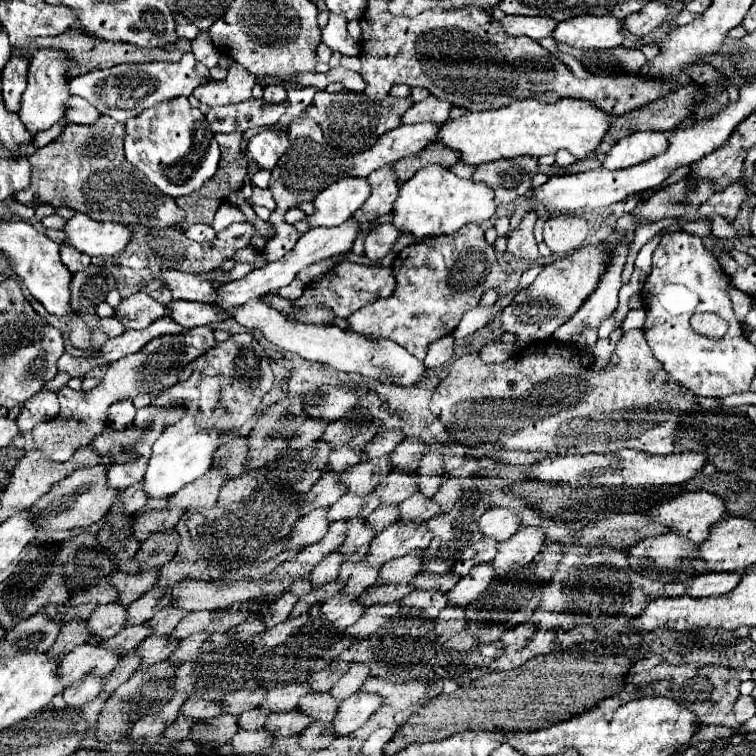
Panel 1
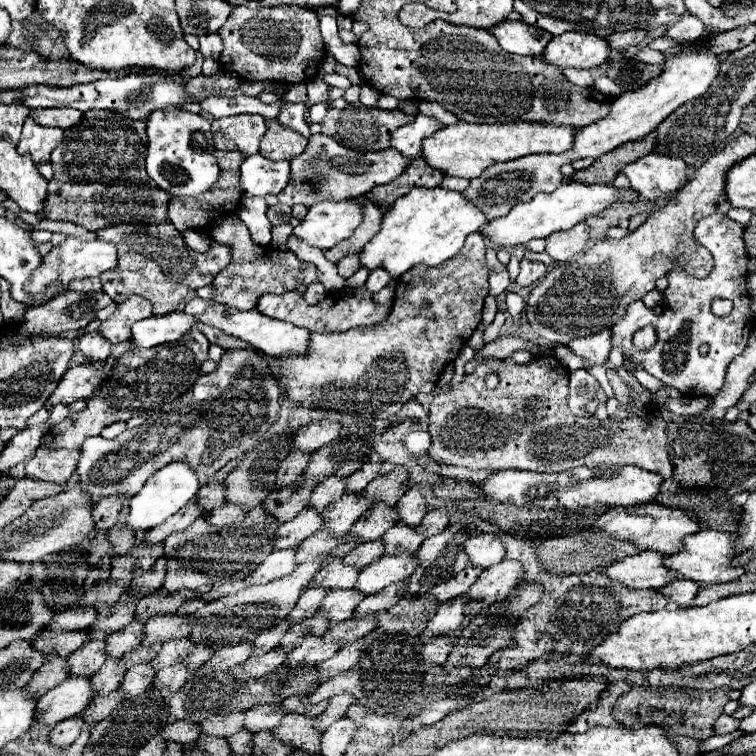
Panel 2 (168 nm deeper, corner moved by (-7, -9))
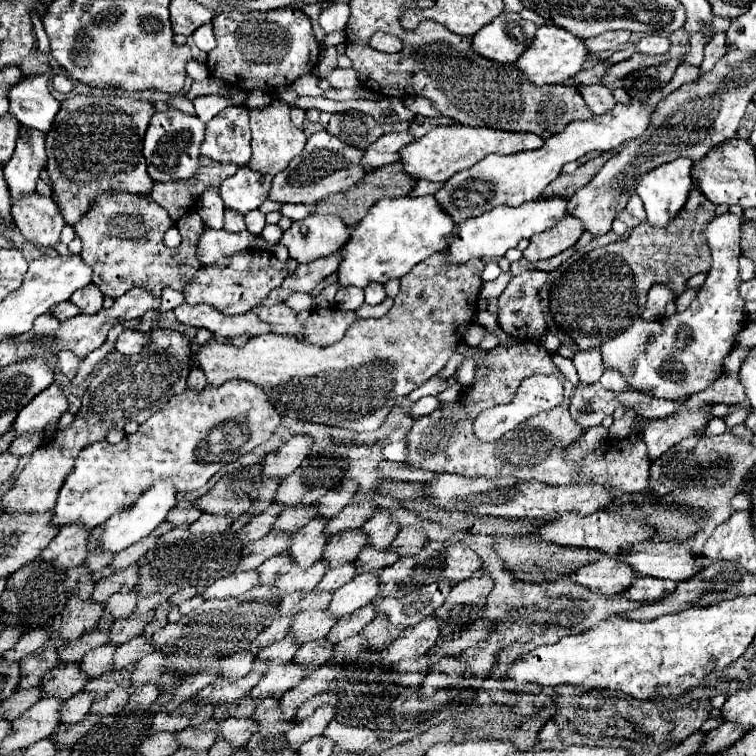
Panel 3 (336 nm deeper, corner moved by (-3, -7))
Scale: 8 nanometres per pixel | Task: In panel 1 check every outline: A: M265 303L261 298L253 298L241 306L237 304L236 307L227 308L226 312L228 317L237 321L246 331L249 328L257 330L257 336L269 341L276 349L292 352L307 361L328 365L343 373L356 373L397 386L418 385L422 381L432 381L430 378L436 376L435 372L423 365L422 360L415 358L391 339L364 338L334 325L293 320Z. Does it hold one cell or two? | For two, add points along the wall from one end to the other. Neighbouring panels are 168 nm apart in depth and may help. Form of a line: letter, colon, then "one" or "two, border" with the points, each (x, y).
A: one

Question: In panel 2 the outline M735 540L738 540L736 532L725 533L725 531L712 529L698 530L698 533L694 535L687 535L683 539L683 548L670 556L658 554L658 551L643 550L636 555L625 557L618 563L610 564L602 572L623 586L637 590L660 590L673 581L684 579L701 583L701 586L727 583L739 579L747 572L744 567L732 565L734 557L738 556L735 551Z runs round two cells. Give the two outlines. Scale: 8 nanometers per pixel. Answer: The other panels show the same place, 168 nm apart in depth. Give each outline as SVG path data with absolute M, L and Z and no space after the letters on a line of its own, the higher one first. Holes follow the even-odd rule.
M703 529L698 530L694 535L687 535L683 539L683 548L670 556L663 558L663 566L669 570L675 570L679 580L690 580L701 583L701 586L727 583L739 579L747 570L738 565L732 565L734 557L738 554L735 551L735 540L738 536L735 533L725 533L725 531Z
M643 550L610 564L602 572L630 589L660 590L679 580L675 570L663 566L663 558L665 556L658 554L658 551Z

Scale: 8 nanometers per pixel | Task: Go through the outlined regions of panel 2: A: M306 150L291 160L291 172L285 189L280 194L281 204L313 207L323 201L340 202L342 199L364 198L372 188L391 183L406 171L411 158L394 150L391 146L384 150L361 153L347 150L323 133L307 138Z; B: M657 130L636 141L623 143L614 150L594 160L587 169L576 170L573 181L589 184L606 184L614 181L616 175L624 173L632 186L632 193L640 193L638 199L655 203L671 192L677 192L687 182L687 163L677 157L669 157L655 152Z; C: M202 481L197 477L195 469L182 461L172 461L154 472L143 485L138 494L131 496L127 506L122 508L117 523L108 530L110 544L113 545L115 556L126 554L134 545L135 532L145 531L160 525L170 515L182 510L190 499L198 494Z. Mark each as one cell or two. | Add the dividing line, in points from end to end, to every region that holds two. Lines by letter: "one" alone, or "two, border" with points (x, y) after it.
A: one
B: two, border (652, 150), (629, 162), (622, 171)
C: two, border (127, 505), (129, 513), (125, 523), (134, 532)

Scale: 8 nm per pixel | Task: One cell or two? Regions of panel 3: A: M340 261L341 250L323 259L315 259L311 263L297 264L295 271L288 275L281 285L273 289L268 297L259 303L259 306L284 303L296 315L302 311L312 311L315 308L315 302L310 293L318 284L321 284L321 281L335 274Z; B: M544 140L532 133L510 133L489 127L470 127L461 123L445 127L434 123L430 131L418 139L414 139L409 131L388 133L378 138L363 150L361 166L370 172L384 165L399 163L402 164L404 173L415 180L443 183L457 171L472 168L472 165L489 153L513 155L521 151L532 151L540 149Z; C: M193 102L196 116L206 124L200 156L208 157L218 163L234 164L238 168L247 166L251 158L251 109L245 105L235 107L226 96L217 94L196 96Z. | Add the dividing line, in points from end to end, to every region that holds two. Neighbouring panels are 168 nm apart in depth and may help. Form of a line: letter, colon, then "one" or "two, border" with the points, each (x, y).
A: two, border (309, 294), (306, 292), (293, 292), (283, 302)
B: two, border (414, 140), (411, 140), (398, 152), (399, 162)
C: two, border (230, 103), (218, 113), (207, 124)

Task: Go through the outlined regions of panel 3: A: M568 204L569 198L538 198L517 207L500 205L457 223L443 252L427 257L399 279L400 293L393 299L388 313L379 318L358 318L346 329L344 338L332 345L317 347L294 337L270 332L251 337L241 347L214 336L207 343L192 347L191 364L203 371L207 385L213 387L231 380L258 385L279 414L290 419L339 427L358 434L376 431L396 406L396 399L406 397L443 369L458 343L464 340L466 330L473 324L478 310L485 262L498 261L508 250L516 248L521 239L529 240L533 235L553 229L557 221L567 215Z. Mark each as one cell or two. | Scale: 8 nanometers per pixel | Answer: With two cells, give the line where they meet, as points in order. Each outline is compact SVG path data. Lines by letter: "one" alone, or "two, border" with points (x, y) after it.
A: two, border (443, 252), (450, 264), (461, 264), (470, 258), (480, 258), (485, 261)

